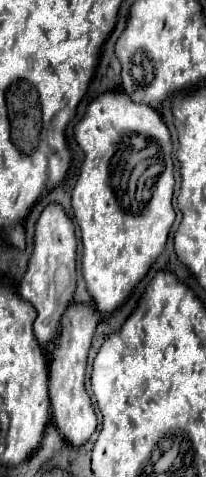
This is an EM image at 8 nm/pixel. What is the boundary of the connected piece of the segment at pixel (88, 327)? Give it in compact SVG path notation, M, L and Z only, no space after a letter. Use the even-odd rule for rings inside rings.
M71 305L61 319L61 333L55 341L55 349L51 353L49 363L49 395L51 395L51 417L59 433L73 447L79 447L89 441L97 427L95 407L91 397L85 391L85 363L91 347L91 337L99 323L99 313L89 305Z

